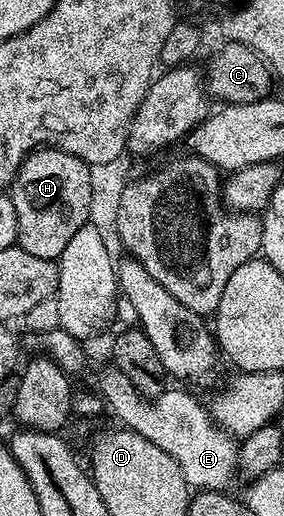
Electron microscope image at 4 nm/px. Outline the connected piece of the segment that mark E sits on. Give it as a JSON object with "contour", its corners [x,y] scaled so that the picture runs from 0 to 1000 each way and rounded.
{"contour":[[[398,705],[349,725],[345,762],[373,779],[384,802],[408,810],[423,828],[479,833],[511,853],[525,853],[588,876],[623,895],[658,940],[704,950],[796,952],[813,924],[831,924],[842,899],[842,857],[803,841],[754,810],[725,785],[715,787],[673,764],[644,756],[592,752],[549,771],[514,771],[454,738],[454,729]]]}

